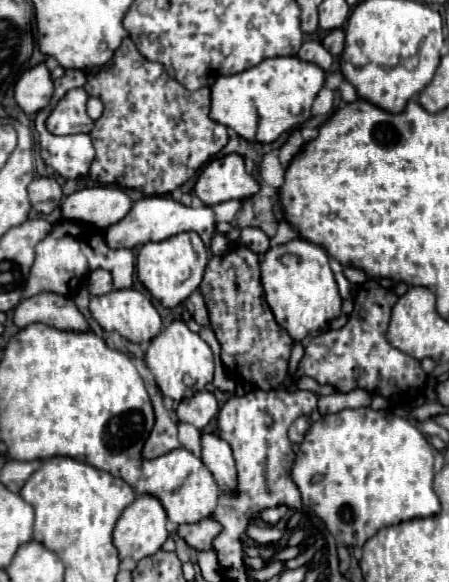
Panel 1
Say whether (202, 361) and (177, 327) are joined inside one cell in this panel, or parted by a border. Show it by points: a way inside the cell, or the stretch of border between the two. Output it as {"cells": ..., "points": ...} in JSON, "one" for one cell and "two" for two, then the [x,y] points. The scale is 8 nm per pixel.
{"cells":"one","points":[[195,359],[175,336]]}

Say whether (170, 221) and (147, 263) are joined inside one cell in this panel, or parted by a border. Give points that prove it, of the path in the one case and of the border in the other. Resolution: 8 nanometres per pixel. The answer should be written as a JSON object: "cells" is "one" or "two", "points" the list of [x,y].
{"cells":"two","points":[[139,247],[148,242],[166,241],[166,238],[174,237],[182,232],[194,231],[199,234],[206,248],[210,250]]}

